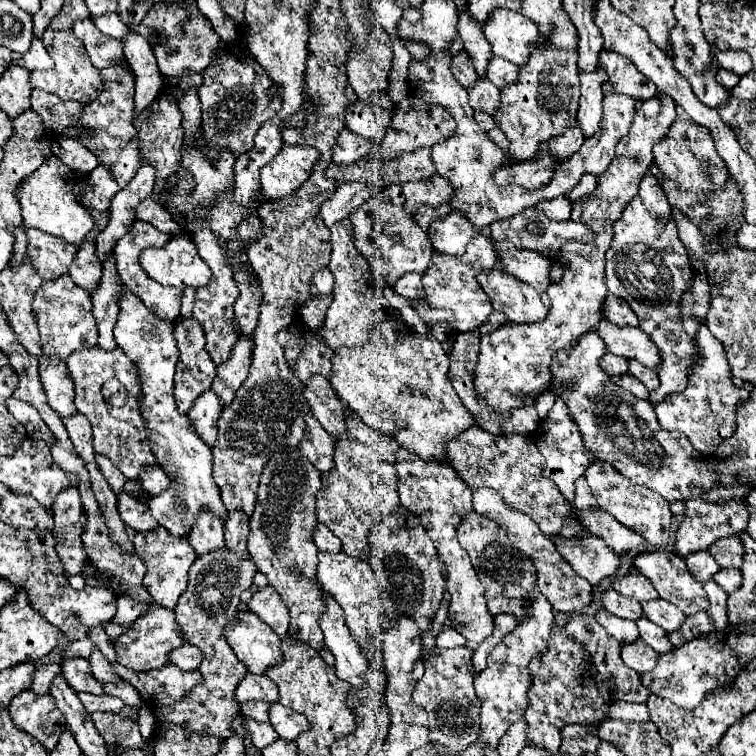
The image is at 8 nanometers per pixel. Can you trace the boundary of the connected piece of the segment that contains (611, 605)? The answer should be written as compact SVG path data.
M615 590L603 592L603 604L611 614L625 618L625 620L639 620L643 616L639 602L635 602L633 598L625 598Z

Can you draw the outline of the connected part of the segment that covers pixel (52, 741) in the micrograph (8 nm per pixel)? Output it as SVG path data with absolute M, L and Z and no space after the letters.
M25 690L11 700L9 714L15 726L31 734L47 752L59 744L59 734L67 726L55 700L49 694L39 696L31 690Z

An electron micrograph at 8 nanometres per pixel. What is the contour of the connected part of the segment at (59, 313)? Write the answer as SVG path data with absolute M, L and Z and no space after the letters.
M69 274L51 282L43 282L41 288L35 292L35 300L31 306L39 326L41 348L45 356L65 362L67 356L71 356L75 350L91 348L97 344L97 326L91 314L91 298L71 280Z

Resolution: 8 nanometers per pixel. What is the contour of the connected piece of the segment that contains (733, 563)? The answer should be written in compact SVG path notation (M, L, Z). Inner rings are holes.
M721 538L709 548L711 554L715 554L715 560L721 568L739 568L743 562L743 544L739 538Z

